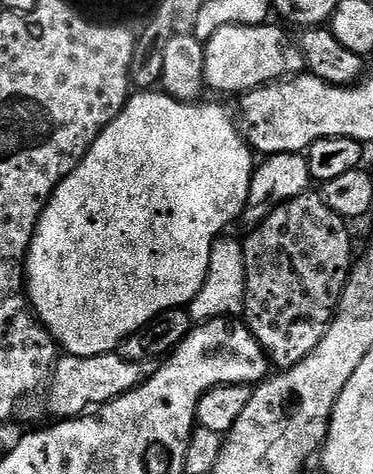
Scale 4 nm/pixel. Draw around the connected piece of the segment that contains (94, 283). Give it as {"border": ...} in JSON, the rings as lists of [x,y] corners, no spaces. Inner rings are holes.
{"border":[[[143,90],[132,95],[126,106],[105,126],[105,130],[93,142],[93,146],[85,154],[85,158],[57,186],[57,190],[49,198],[45,210],[35,227],[31,245],[27,251],[25,265],[25,283],[27,298],[31,301],[35,315],[40,322],[51,331],[56,345],[68,356],[96,356],[118,349],[119,343],[129,334],[141,330],[157,314],[170,308],[182,308],[190,305],[191,300],[199,291],[207,277],[211,248],[216,240],[224,235],[223,232],[234,220],[238,221],[243,215],[249,198],[251,176],[257,167],[253,149],[247,142],[246,135],[240,125],[231,121],[231,116],[219,104],[206,102],[187,103],[176,100],[175,97],[164,94],[159,90]]]}

